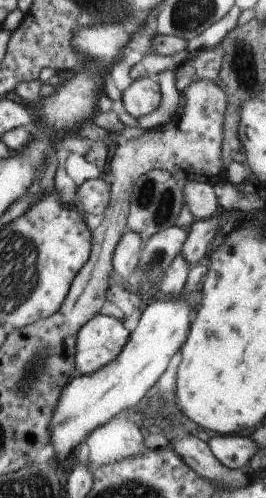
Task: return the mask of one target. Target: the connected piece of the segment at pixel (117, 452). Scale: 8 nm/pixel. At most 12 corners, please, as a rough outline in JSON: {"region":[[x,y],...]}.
{"region":[[121,412],[85,439],[91,471],[149,450]]}

